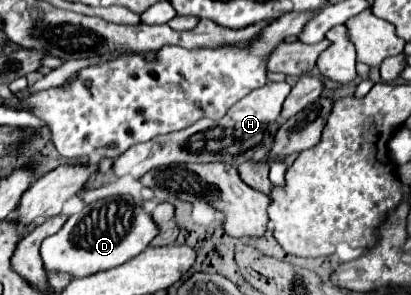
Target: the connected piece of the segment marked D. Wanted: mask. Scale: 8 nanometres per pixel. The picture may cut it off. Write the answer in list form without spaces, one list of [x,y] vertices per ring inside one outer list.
[[[116,195],[90,203],[80,213],[72,215],[58,233],[44,239],[40,253],[46,271],[62,271],[70,273],[72,277],[88,277],[98,271],[114,269],[136,257],[150,245],[156,235],[158,227],[150,213],[144,211],[142,203],[130,195]]]

